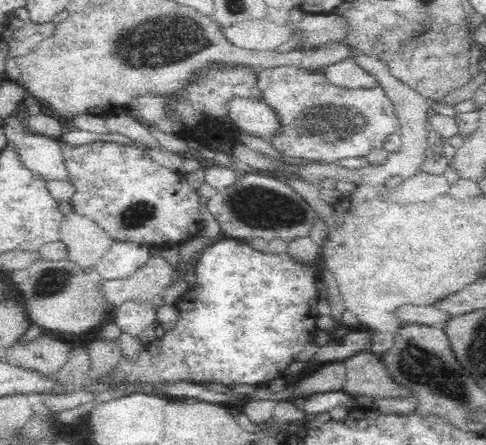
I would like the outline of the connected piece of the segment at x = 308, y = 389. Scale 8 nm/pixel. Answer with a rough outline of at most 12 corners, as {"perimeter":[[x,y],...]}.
{"perimeter":[[345,362],[325,364],[302,379],[296,395],[340,390],[346,384]]}

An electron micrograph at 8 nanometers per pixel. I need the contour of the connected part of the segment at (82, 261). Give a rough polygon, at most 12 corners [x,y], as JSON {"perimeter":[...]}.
{"perimeter":[[74,209],[60,236],[69,258],[95,264],[115,241],[101,224]]}

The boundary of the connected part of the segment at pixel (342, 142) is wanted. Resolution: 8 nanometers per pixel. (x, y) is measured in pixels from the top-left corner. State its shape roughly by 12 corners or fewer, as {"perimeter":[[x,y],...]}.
{"perimeter":[[298,67],[259,74],[272,143],[303,163],[367,156],[398,109],[381,85]]}

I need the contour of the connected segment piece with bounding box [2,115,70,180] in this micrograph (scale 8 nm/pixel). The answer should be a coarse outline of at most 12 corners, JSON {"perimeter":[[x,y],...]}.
{"perimeter":[[20,118],[4,119],[7,140],[46,180],[70,178],[64,142],[28,132]]}

